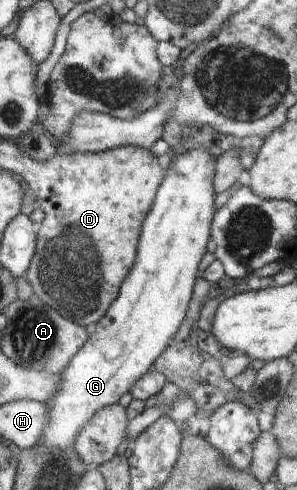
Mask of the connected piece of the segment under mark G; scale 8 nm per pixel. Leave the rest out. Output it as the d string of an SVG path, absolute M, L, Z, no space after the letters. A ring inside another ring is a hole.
M192 148L182 154L171 154L168 170L156 191L150 212L142 222L136 262L122 281L118 296L111 302L106 314L94 326L86 344L76 352L66 370L58 392L46 402L50 408L48 426L38 444L50 452L72 450L78 434L86 422L101 408L118 404L126 392L132 390L138 378L150 370L153 362L168 348L168 340L176 334L186 318L188 305L197 279L198 264L206 254L214 216L214 158L204 148Z

